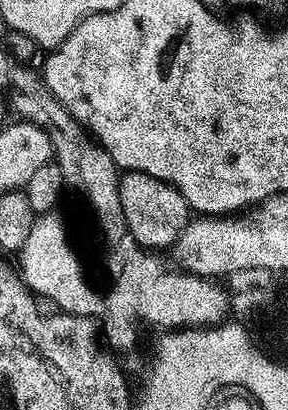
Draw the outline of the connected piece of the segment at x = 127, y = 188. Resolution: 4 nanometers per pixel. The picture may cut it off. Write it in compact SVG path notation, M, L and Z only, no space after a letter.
M123 171L119 175L118 190L130 237L147 250L171 247L191 219L192 210L183 196L174 187L151 175L140 171Z

